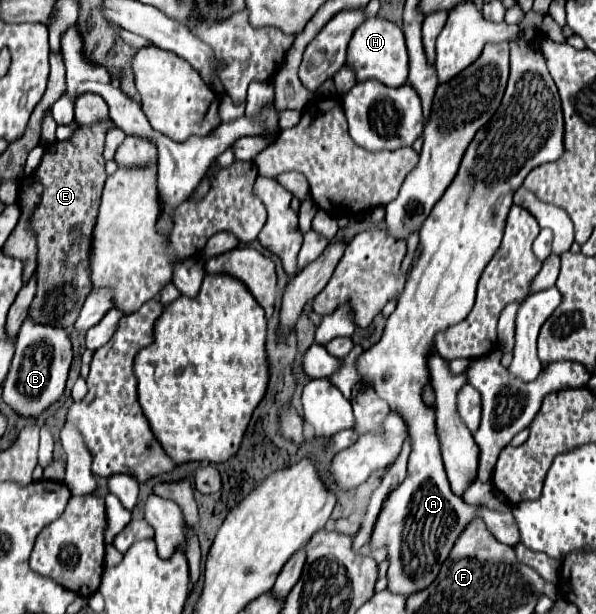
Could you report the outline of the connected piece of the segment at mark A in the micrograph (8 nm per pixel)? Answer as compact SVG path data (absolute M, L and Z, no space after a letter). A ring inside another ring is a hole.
M513 40L511 74L503 102L497 114L475 134L465 150L457 178L423 222L419 232L421 254L407 276L405 290L385 324L381 340L361 352L355 362L361 382L373 388L393 412L401 414L411 440L407 478L387 494L369 538L373 550L387 550L387 590L393 594L411 596L425 590L437 578L461 530L473 518L481 518L499 542L509 546L519 542L519 530L511 510L504 513L485 506L469 506L461 496L453 494L441 458L435 408L425 404L421 394L431 384L427 364L435 352L437 332L459 324L471 312L477 280L501 244L513 194L535 166L561 158L565 152L563 126L557 86L541 52L527 40Z

